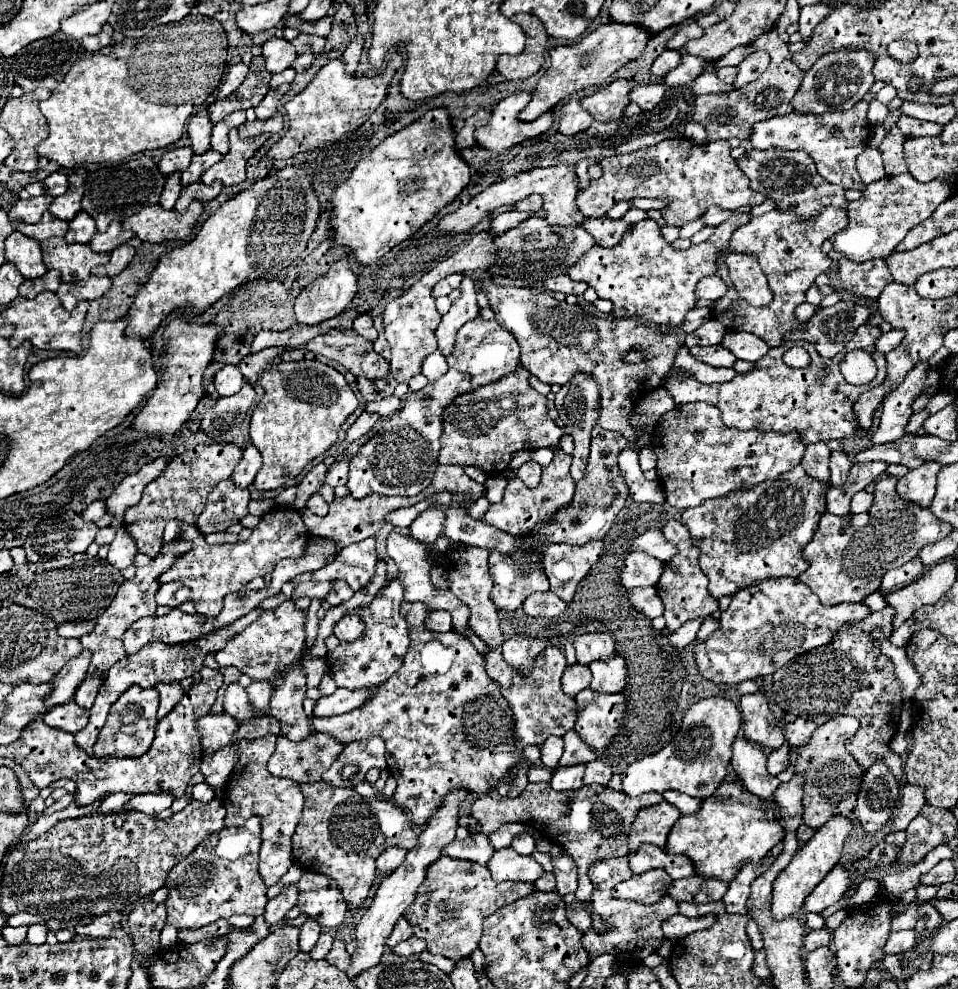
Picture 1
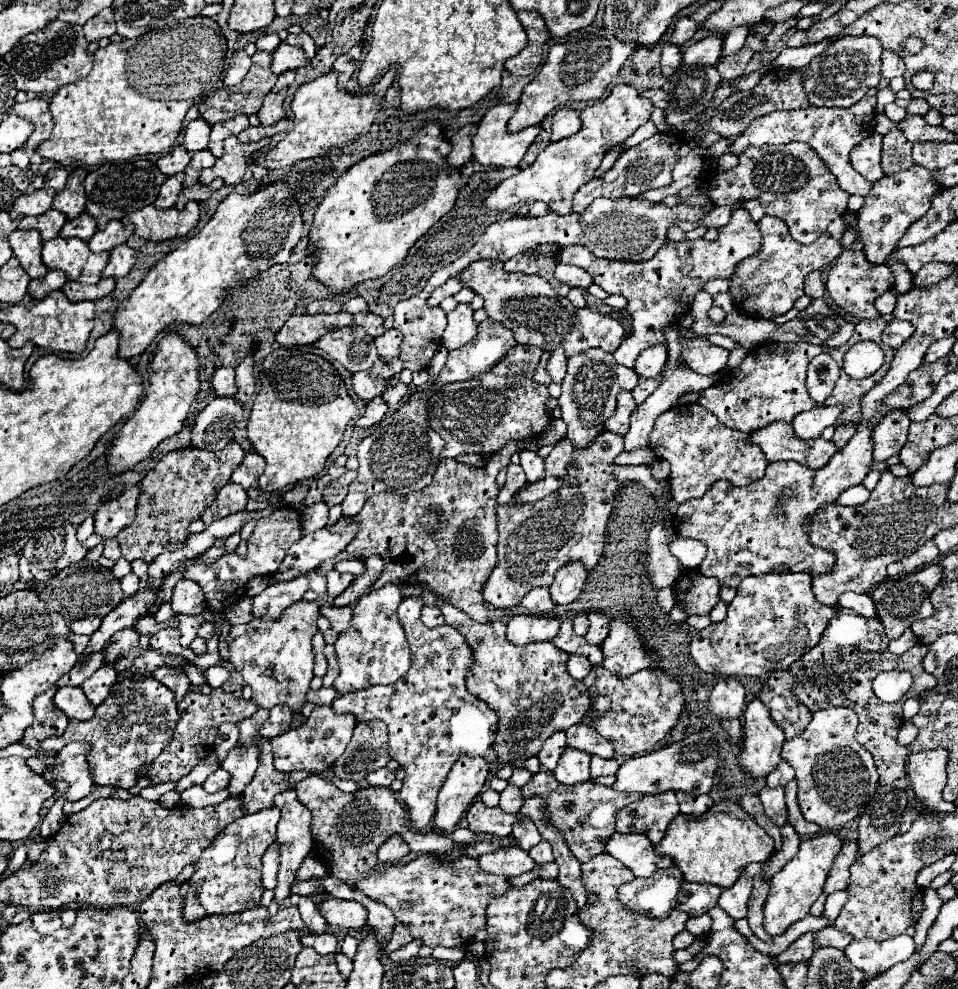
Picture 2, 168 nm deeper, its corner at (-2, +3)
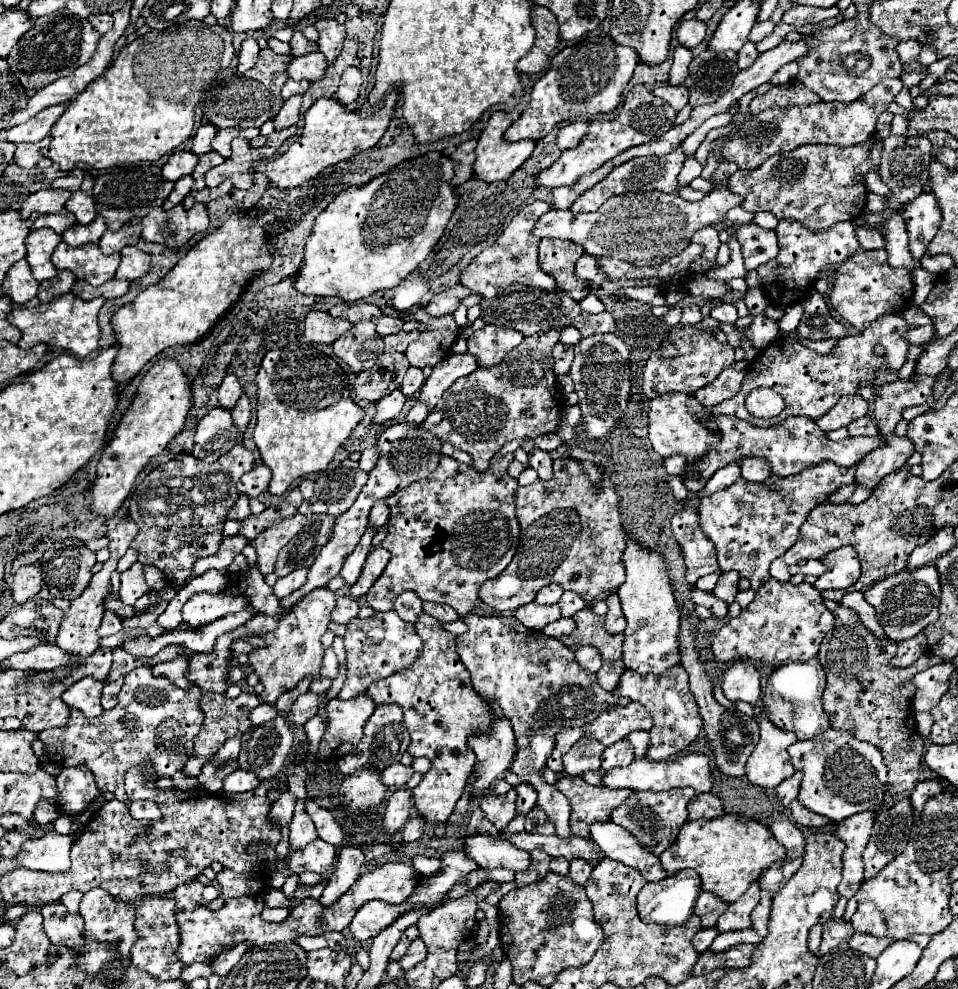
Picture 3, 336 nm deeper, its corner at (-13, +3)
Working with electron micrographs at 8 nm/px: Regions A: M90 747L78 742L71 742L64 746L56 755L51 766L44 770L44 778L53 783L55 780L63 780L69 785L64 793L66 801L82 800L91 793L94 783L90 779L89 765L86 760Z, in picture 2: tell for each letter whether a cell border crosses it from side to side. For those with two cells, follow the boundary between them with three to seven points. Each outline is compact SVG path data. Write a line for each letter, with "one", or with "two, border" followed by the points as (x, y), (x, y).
A: one

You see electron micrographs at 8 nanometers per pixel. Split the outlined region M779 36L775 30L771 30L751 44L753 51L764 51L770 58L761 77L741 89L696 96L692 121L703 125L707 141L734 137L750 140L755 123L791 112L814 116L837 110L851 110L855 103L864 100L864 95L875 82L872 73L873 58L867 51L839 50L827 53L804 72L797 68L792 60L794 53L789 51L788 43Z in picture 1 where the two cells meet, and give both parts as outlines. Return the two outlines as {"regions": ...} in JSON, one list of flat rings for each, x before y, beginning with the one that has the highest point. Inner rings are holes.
{"regions":[[[771,30,763,33,751,44,753,51,764,51,770,58,761,77,741,89,696,96,692,121,703,125,707,132,707,141,729,140,734,137,750,140,755,123,794,112,790,101,799,90,805,72,797,68,792,60,794,53,789,51,788,43,782,41,779,36,775,30]],[[839,50,827,53,805,72,799,90,790,101,794,112,814,116,837,110,851,110,855,103,864,100,864,95,875,82,872,64,873,58,867,51]]]}

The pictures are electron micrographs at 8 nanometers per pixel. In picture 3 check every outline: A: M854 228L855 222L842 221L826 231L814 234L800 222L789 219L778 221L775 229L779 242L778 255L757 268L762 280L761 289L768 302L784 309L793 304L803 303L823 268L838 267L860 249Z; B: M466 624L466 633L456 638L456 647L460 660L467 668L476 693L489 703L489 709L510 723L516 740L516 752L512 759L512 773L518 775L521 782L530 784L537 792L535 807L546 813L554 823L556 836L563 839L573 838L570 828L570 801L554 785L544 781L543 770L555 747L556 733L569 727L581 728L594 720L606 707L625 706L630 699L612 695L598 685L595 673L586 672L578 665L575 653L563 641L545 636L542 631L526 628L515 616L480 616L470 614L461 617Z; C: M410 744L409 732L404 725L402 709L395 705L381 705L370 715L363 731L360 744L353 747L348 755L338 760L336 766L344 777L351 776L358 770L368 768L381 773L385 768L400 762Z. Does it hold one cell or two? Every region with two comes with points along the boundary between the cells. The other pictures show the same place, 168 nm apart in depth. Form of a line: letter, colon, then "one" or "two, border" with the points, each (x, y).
A: one
B: one
C: one

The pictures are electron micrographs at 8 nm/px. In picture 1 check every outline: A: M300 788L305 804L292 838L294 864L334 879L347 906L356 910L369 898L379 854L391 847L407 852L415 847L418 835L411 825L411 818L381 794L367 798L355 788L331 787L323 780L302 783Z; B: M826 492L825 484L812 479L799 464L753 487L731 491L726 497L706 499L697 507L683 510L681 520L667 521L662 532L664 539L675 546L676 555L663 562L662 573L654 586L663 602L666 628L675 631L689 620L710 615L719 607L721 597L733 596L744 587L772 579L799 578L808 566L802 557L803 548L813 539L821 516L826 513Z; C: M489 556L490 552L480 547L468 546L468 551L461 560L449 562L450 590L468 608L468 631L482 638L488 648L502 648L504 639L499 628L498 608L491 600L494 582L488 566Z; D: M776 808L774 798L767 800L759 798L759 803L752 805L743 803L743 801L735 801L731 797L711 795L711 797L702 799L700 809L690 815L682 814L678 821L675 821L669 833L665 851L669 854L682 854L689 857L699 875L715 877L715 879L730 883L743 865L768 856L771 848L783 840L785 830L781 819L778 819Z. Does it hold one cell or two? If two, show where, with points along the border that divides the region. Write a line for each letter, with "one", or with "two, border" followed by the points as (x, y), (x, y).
A: one
B: two, border (681, 520), (700, 552), (699, 566), (708, 578), (707, 590), (718, 599)
C: one
D: one

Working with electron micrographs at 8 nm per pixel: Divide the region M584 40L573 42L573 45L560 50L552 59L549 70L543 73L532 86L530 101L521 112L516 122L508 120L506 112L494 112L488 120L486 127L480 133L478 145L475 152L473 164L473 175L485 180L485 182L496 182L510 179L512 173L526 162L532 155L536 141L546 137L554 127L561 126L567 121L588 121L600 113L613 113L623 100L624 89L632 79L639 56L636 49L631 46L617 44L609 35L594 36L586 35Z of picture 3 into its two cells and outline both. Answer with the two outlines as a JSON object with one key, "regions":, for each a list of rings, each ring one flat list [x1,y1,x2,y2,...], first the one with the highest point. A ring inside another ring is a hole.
{"regions":[[[586,35,584,40,560,50,549,70,532,86,530,101,520,117,504,133,505,140,541,140,554,127,567,121,588,121,600,113,613,113,623,100,624,89,632,79,639,56,631,46,617,44,609,35]],[[494,112,488,120,486,127,480,133,478,145,475,152,475,162,473,164,473,175,485,180,485,182,496,182,510,179,512,173,526,162,532,155,536,141,526,139,518,142,505,140,504,133,512,127,512,120,508,120,506,112]]]}

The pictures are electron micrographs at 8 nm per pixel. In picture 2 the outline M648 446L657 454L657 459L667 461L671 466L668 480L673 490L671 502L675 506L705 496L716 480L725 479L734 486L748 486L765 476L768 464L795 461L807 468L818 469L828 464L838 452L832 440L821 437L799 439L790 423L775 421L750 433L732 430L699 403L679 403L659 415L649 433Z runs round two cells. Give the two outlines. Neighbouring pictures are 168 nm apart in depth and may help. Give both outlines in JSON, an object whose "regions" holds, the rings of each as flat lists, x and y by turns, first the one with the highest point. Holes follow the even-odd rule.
{"regions":[[[679,403,659,415,649,433,648,446,657,454,657,459,667,461,671,466,668,480,673,490,671,502,675,506,705,496,716,480,725,479,734,486,748,486,761,480,768,466,762,450,749,444,748,433,725,426,699,403]],[[772,422,765,428,748,433,749,444,759,447,768,464,795,461,811,469,823,468,838,448,832,440,799,439,790,423]]]}

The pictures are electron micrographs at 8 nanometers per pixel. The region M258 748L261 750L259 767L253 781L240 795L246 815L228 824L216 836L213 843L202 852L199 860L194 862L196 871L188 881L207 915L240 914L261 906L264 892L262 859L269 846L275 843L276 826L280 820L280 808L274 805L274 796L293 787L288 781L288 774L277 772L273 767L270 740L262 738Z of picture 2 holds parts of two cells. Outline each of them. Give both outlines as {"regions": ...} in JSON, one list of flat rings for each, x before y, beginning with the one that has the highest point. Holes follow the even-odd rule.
{"regions":[[[259,740,261,750,259,767,253,781,245,787,240,795,244,803,245,813,260,812,274,805,274,796,284,790,292,789,288,781,288,774,277,772,273,767,273,751,270,740]],[[276,805,260,812,246,813,228,824,194,862,196,871,190,876,188,884,196,891,196,897,207,915,240,914,261,906,264,892,262,859,269,846,275,843,279,820,280,808]]]}

